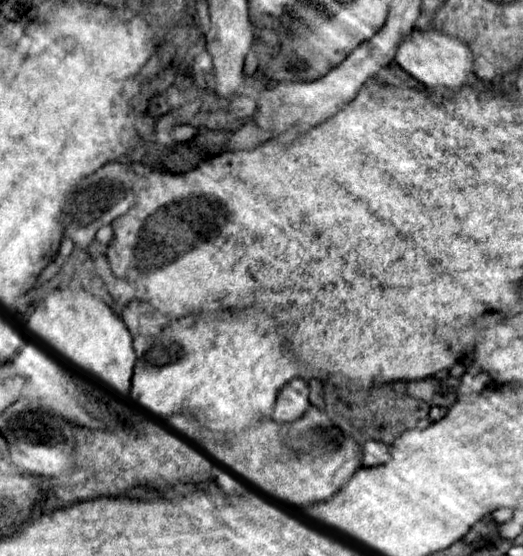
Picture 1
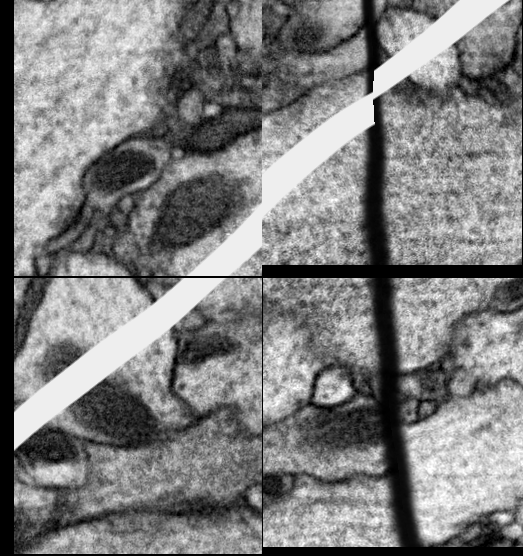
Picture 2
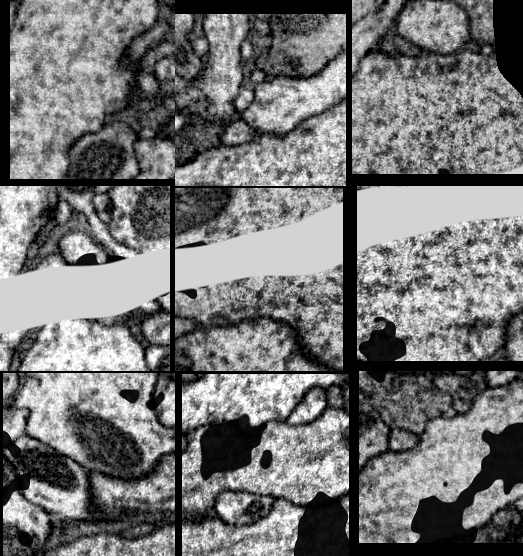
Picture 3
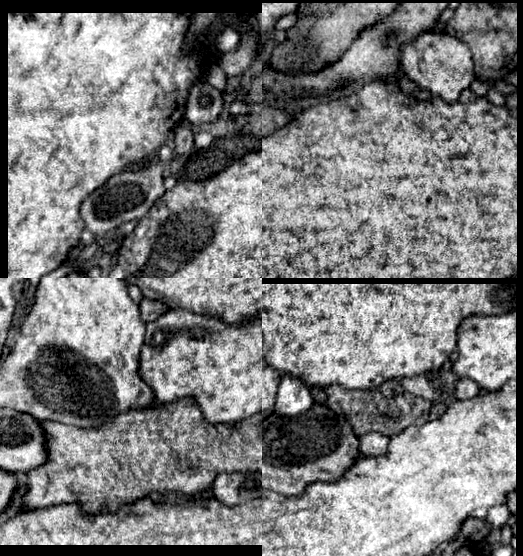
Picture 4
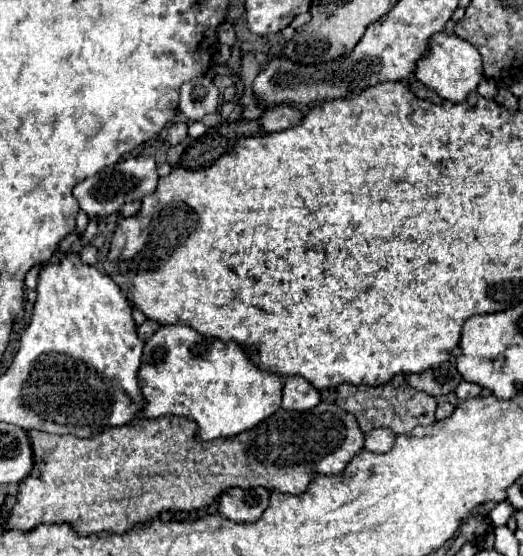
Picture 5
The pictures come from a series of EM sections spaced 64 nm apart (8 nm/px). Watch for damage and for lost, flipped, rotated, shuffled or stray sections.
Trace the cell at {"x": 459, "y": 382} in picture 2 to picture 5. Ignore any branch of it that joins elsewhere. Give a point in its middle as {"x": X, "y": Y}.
{"x": 466, "y": 391}

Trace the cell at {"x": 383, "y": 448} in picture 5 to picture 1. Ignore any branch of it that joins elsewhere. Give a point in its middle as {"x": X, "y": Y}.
{"x": 374, "y": 454}

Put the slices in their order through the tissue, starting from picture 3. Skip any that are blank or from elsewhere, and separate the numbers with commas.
3, 1, 2, 4, 5

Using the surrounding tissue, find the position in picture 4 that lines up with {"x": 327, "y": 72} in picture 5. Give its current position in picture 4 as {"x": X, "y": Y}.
{"x": 320, "y": 74}

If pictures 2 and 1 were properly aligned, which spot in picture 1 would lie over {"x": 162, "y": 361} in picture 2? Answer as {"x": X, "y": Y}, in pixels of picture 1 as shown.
{"x": 119, "y": 372}

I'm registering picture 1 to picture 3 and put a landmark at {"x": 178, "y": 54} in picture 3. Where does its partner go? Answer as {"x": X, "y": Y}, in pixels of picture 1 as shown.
{"x": 182, "y": 69}

